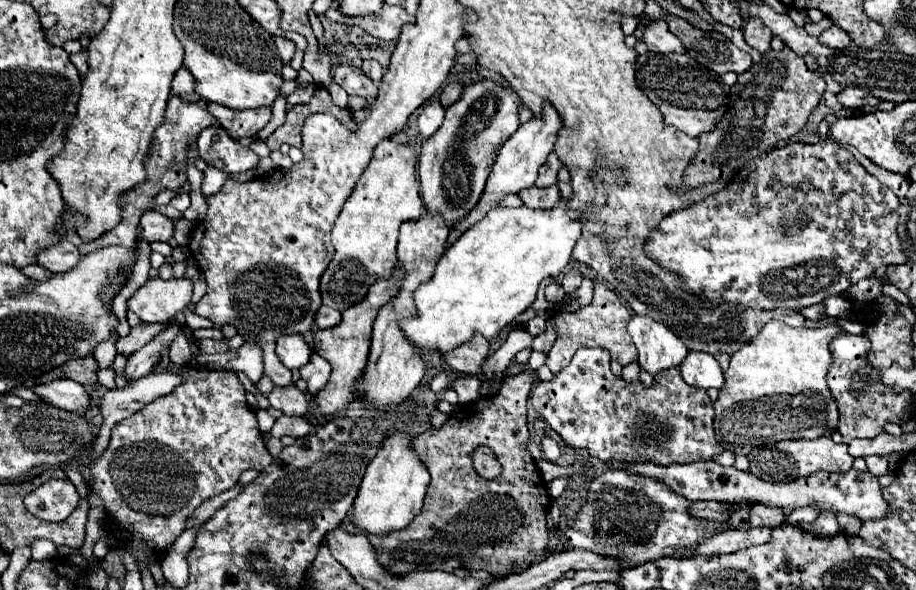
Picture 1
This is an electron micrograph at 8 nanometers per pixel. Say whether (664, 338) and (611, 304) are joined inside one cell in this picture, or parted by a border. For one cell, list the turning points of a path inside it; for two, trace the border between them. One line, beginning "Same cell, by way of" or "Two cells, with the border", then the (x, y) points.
Two cells, with the border (632, 314), (627, 326), (627, 330), (629, 333), (629, 338), (632, 338), (632, 341), (634, 342), (634, 345), (637, 349), (637, 361)

